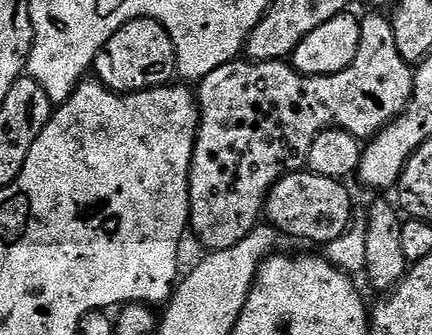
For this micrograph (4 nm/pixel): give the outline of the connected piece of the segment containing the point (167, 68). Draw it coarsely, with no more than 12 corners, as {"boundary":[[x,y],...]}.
{"boundary":[[153,17],[111,35],[95,77],[138,93],[177,77],[177,49]]}

